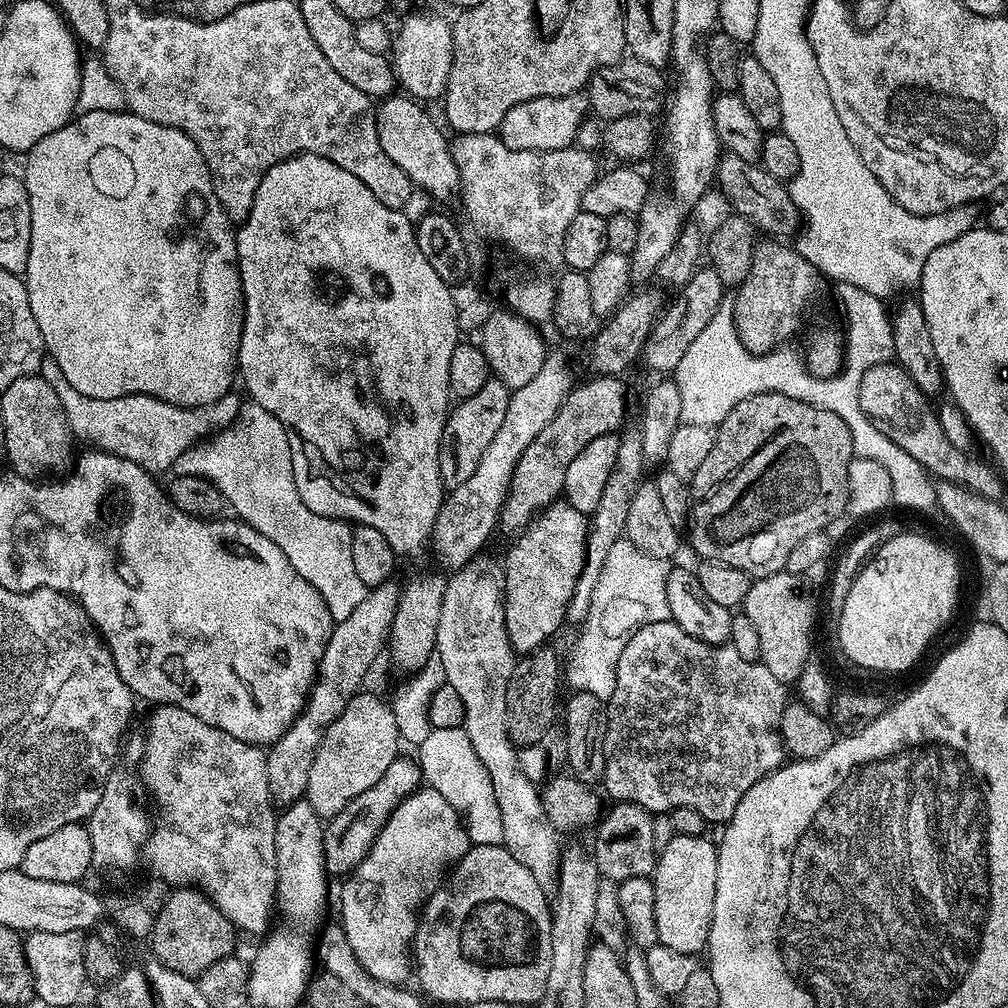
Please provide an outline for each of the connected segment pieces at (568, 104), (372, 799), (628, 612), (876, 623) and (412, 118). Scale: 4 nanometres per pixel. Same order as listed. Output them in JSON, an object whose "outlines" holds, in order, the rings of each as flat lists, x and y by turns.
{"outlines":[[[580,94,530,98,506,110,498,135,500,141,510,146,510,150,545,152,570,148,577,143,576,135,580,132,580,123,584,120,584,112,588,111,588,101]],[[397,756,394,762,387,766,377,782,358,794,356,798,352,798,338,814,327,821,323,834,323,858,324,868,327,869,329,875,343,877,355,871,376,841,389,814,400,804,401,800,421,785,422,779,420,767,413,762,413,759,411,762,404,756]],[[626,538,618,539,610,546,606,562,596,575,594,590,590,594,590,606,586,618,579,625,580,637,572,648,566,664,572,668,588,668,588,680,600,684,598,695,607,701,614,694,616,663,624,642,641,624,653,624,671,620,670,602,666,598,666,578,670,568,665,561,654,558]],[[907,532,891,536,872,553,850,586,846,602,838,608,840,648,845,658,872,672,904,672,914,667,916,659,927,650,928,643,939,634,940,627,951,618,960,596,960,568,955,558,930,537]],[[393,94,383,97,375,109,376,130,378,132,378,142,382,144,382,150,386,152,390,162,398,166,404,173,412,179,413,185,424,192,429,192,436,200,448,200,457,195,460,191,460,175,458,168,454,166,454,158,450,147,449,137,444,137,445,129,432,121,432,116,423,108,423,103,409,98,404,94]]]}

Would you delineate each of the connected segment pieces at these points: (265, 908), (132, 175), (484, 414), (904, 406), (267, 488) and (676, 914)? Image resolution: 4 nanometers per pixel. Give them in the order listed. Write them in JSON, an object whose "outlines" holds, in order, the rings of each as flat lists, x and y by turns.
{"outlines":[[[161,704,151,710,140,776,160,807,160,828,151,829,146,860,152,863,157,872,153,873,165,885,195,886,203,890,241,933,267,933,276,895,274,830,278,812,266,782,265,749,242,742,173,704]],[[125,110,125,111,122,111,122,112,81,112,81,113,79,113,79,115,77,115,77,116,76,116,76,117,75,117,75,118,74,118,74,119,73,119,73,120,72,120,72,121,70,121,70,123,69,123,69,124,67,124,67,125,66,125,66,126,62,126,62,127,61,127,61,128,55,128,55,129,54,129,54,131,52,131,52,132,51,132,51,134,50,134,50,135,48,135,48,136,47,136,47,137,46,137,46,138,42,138,42,139,41,139,41,140,39,140,39,141,38,141,38,143,36,143,36,144,35,144,35,146,34,146,34,147,32,147,32,148,30,148,30,149,28,149,28,151,27,151,27,153,26,153,26,159,28,159,28,165,26,165,26,166,25,166,25,168,24,168,24,172,23,172,23,171,22,171,22,179,23,179,23,181,24,181,24,185,25,185,25,186,26,186,26,190,27,190,27,191,28,191,28,193,29,193,29,194,30,194,30,212,31,212,31,214,32,214,32,229,31,229,31,230,30,230,30,258,29,258,29,259,28,259,28,261,27,261,27,262,26,262,26,270,25,270,25,271,24,271,24,272,23,272,23,274,22,274,22,279,23,279,23,281,24,281,24,285,25,285,25,286,26,286,26,294,27,294,27,295,28,295,28,297,29,297,29,298,30,298,30,310,31,310,31,311,32,311,32,313,33,313,33,314,34,314,34,322,38,322,38,330,42,330,42,338,43,338,43,339,44,339,44,346,45,346,45,349,46,349,46,352,47,352,47,355,48,355,48,356,49,356,49,357,50,357,50,359,52,359,52,361,54,361,54,362,55,362,55,364,56,364,56,365,57,365,57,366,58,366,58,368,59,368,59,369,60,369,60,370,62,370,62,374,66,374,66,382,70,382,70,386,74,386,74,390,78,390,78,394,86,394,86,398,122,398,122,397,123,397,123,396,128,396,128,395,130,395,130,394,131,394,131,392,133,392,133,393,134,393,134,394,146,394,146,395,147,395,147,396,153,396,153,397,154,397,154,398,162,398,162,399,163,399,163,400,165,400,165,401,166,401,166,402,170,402,170,403,171,403,171,404,177,404,177,405,178,405,178,406,186,406,186,407,187,407,187,408,193,408,193,407,194,407,194,406,206,406,206,405,207,405,207,404,209,404,209,403,210,403,210,402,214,402,214,401,215,401,215,400,217,400,217,399,218,399,218,398,222,398,222,394,226,394,226,393,227,393,227,392,231,392,231,391,233,391,233,388,234,388,234,384,232,384,232,379,233,379,233,380,234,380,234,381,235,381,235,380,236,380,236,379,237,379,237,376,238,376,238,357,239,357,239,354,240,354,240,339,241,339,241,338,242,338,242,326,243,326,243,325,244,325,244,291,243,291,243,290,242,290,242,278,241,278,241,277,240,277,240,267,239,267,239,266,238,266,238,262,237,262,237,261,236,261,236,233,237,233,237,229,236,229,236,228,235,228,235,227,234,227,234,224,233,224,233,221,231,221,231,220,229,220,229,218,228,218,228,215,227,215,227,214,226,214,226,210,225,210,225,209,224,209,224,207,223,207,223,206,222,206,222,202,218,202,218,194,217,194,217,193,216,193,216,191,215,191,215,190,214,190,214,182,213,182,213,181,212,181,212,179,211,179,211,178,210,178,210,170,209,170,209,169,208,169,208,167,207,167,207,166,206,166,206,162,205,162,205,161,204,161,204,159,203,159,203,158,202,158,202,150,198,150,198,146,197,146,197,145,196,145,196,144,195,144,195,142,193,142,193,140,192,140,192,139,190,139,190,137,189,137,189,136,187,136,187,134,186,134,186,133,185,133,185,132,183,132,183,130,182,130,182,129,181,129,181,128,171,128,171,127,170,127,170,126,166,126,166,125,165,125,165,124,159,124,159,123,158,123,158,122,150,122,150,121,149,121,149,120,147,120,147,119,146,119,146,118,142,118,142,117,141,117,141,116,136,116,136,115,134,115,134,114,133,114,133,112,130,112,130,111,127,111,127,110]],[[489,378,482,386,482,390,478,390,478,394,459,401,449,411,448,420,442,430,442,438,438,442,438,470,445,485,455,486,470,478,474,466,478,466,486,446,490,444,490,438,494,438,498,426,502,424,509,395,509,385,503,379]],[[892,363,874,365,867,370,859,388,859,405,864,416,870,417,876,423,876,429,886,434,896,446,902,447,910,458,923,466,931,477,949,480,952,484,965,487,967,490,984,496,991,495,992,486,1000,488,1004,482,1001,473,984,463,967,458,969,455,950,443,937,413,929,399,918,390,913,380,901,370,900,366]],[[251,402,241,403,238,418,234,418,230,426,201,440,199,444,190,446,182,454,178,454,170,472,172,476,198,474,213,480,218,490,222,490,227,507,233,508,237,512,233,513,247,527,249,524,258,535,265,536,284,555,285,562,293,568,291,571,299,579,310,582,310,586,314,586,314,590,322,594,322,602,326,602,328,615,333,621,350,618,354,606,362,602,366,589,362,578,354,574,354,558,350,558,352,528,345,521,323,517,306,508,305,503,298,496,298,489,294,482,288,432,282,426,282,422,278,422,276,415,266,410,266,406,258,406]],[[675,835,670,843,658,852,656,871,650,877,654,886,654,922,658,922,659,943,670,946,670,950,678,950,691,956,703,953,707,949,710,922,714,914,714,890,718,886,718,848,708,839,707,835]]]}

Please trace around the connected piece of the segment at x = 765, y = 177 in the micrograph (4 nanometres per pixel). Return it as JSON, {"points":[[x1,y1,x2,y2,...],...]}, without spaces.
{"points":[[724,154,721,155,720,163,716,165,714,176,718,184,720,180,721,186,728,191,728,200,732,203,731,211,735,215,746,217,761,233,768,232,764,234,771,234,776,238,788,238,784,236,791,237,797,231,802,217,794,206,787,187,760,167,759,163]]}

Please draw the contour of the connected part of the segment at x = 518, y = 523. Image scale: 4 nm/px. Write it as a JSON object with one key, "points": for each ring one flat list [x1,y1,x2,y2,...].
{"points":[[620,376,591,377,585,384,577,383,562,402,558,414,546,422,546,430,522,450,522,456,512,470,508,482,508,494,498,515,499,527,511,534,519,533,532,521,532,517,549,504,557,503,564,491,564,479,570,462,594,438,619,433,625,427,624,415,628,412,628,396,624,393,623,379]]}

